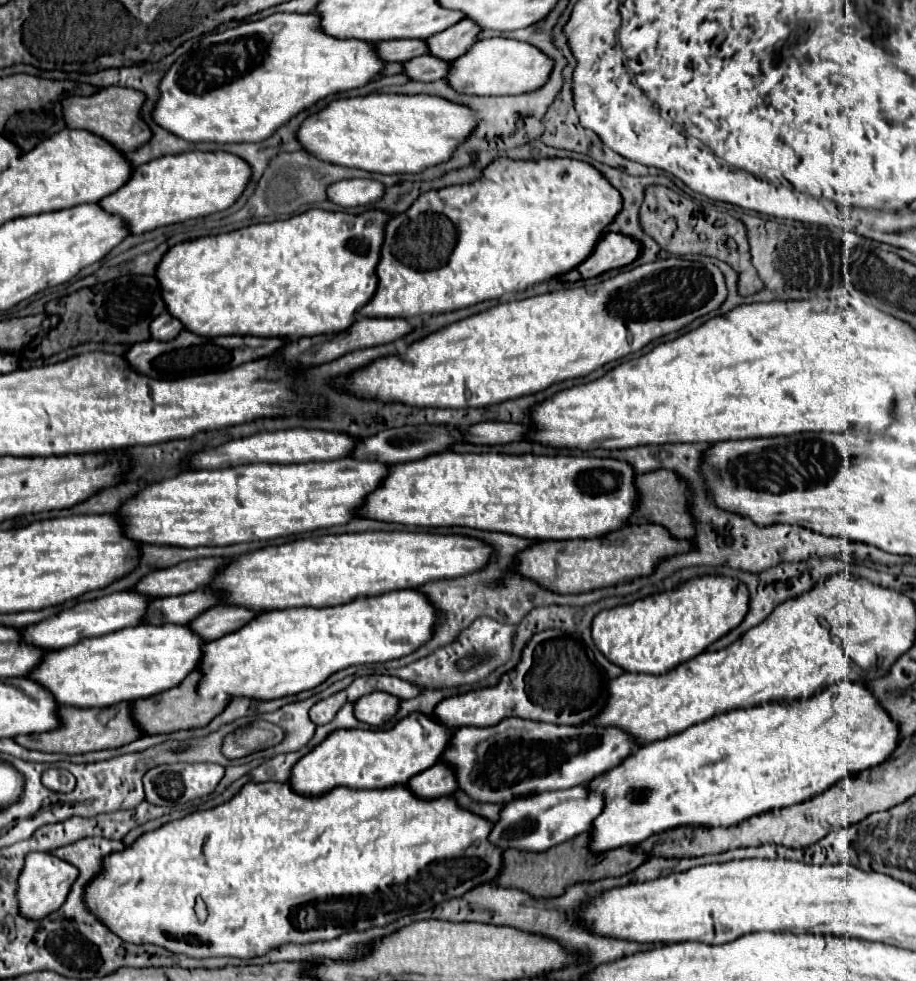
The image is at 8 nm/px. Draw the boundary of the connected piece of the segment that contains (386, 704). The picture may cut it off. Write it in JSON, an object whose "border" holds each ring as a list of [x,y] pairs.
{"border":[[[373,692],[373,694],[361,696],[353,704],[353,714],[359,718],[359,722],[379,726],[387,722],[397,712],[397,708],[399,708],[399,698],[393,698],[381,692]]]}

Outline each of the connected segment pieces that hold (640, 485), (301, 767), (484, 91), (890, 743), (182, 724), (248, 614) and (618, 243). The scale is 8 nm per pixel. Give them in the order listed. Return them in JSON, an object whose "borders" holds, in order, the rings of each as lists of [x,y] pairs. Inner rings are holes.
{"borders":[[[[655,470],[639,474],[635,476],[635,488],[637,488],[637,504],[629,522],[637,520],[647,524],[661,524],[677,540],[689,540],[691,534],[695,534],[693,518],[687,514],[687,488],[679,476],[675,476],[671,470]]],[[[421,712],[409,714],[391,730],[337,730],[293,766],[289,782],[299,794],[323,794],[335,786],[389,788],[407,784],[441,758],[451,736],[445,724]]],[[[489,38],[489,40],[475,42],[465,54],[449,62],[447,82],[455,92],[471,94],[471,96],[525,94],[525,90],[537,90],[537,86],[541,86],[541,82],[549,78],[551,68],[553,68],[553,60],[527,42]]],[[[843,680],[833,686],[827,686],[825,690],[813,694],[811,698],[803,698],[797,702],[767,702],[765,706],[755,706],[753,710],[733,710],[729,714],[717,714],[717,718],[709,718],[709,722],[691,726],[689,730],[675,734],[673,738],[663,738],[661,742],[651,742],[647,746],[641,746],[635,754],[631,754],[617,768],[613,768],[607,774],[601,774],[589,782],[591,788],[603,790],[603,794],[605,794],[605,810],[603,810],[603,814],[599,814],[595,818],[593,828],[591,828],[591,834],[593,834],[591,850],[601,852],[601,850],[613,850],[619,846],[627,846],[627,844],[639,844],[657,832],[663,832],[663,830],[675,828],[675,826],[683,826],[683,824],[693,824],[693,822],[705,822],[705,826],[725,826],[729,822],[741,822],[741,818],[751,818],[753,814],[761,814],[765,810],[785,808],[785,806],[809,800],[815,794],[827,790],[831,784],[839,782],[849,772],[859,772],[859,770],[867,770],[867,768],[883,764],[885,760],[891,758],[893,750],[897,748],[897,742],[899,742],[897,722],[879,706],[877,698],[873,696],[873,692],[869,690],[869,686],[865,682],[845,682]]],[[[193,670],[185,682],[169,692],[165,692],[165,700],[159,698],[141,698],[133,702],[131,708],[131,718],[135,720],[135,724],[139,726],[141,734],[145,736],[153,736],[153,734],[171,734],[177,730],[187,730],[187,728],[203,728],[207,726],[209,720],[215,718],[215,714],[219,714],[225,704],[229,702],[229,698],[213,698],[213,700],[205,700],[197,694],[197,684],[201,680],[201,674],[197,670]],[[145,730],[151,730],[151,734],[147,734]]],[[[213,606],[201,612],[201,616],[197,616],[193,622],[189,622],[189,628],[203,640],[217,640],[225,634],[239,630],[255,616],[257,612],[239,606]]],[[[607,232],[595,246],[595,252],[577,266],[577,272],[581,274],[581,278],[595,278],[607,270],[623,268],[635,262],[639,256],[641,246],[635,238],[617,232]]]]}

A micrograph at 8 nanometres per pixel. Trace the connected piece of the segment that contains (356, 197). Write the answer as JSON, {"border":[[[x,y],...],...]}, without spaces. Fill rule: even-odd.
{"border":[[[339,180],[327,188],[327,198],[341,208],[367,206],[383,196],[383,184],[375,180]]]}

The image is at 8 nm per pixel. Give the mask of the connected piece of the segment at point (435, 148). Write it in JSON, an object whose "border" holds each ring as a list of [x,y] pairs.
{"border":[[[369,94],[331,100],[317,114],[303,120],[297,140],[313,158],[379,174],[421,172],[453,156],[453,150],[477,126],[477,116],[467,106],[417,94]]]}

